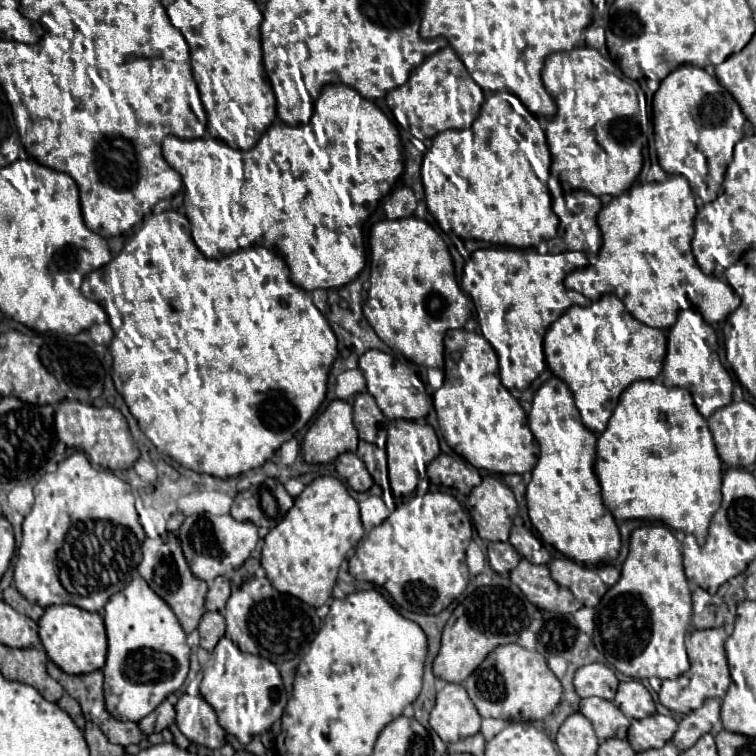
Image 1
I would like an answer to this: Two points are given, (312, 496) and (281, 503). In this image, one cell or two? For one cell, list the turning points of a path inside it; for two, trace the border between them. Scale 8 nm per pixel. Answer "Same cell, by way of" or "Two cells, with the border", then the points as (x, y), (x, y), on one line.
Two cells, with the border (270, 530), (283, 521), (289, 509), (294, 505), (294, 498)

